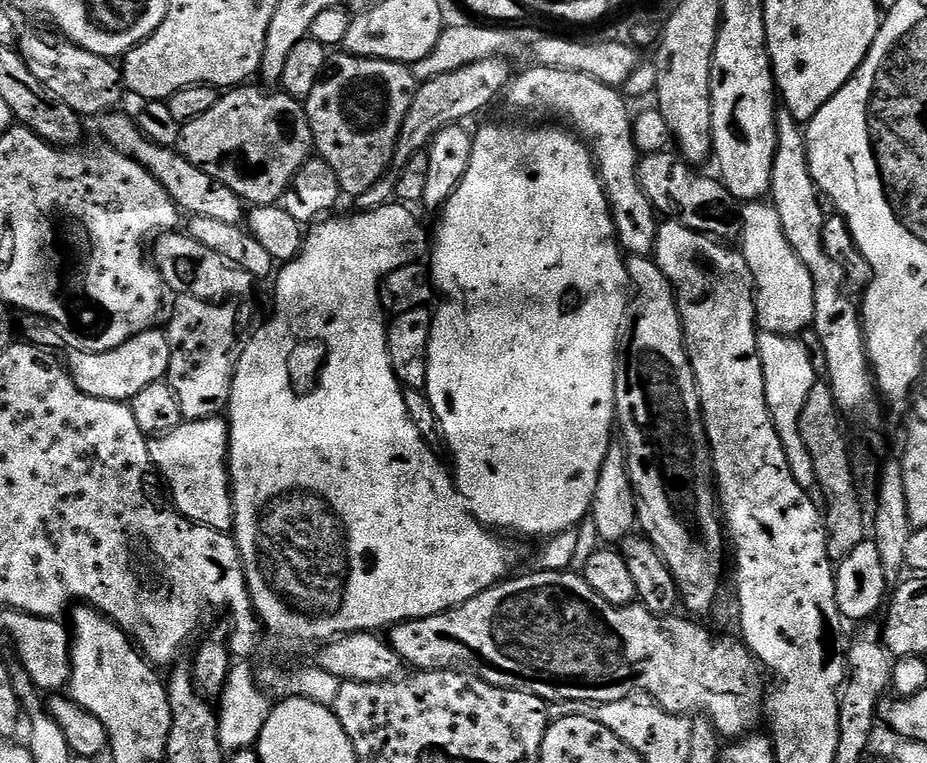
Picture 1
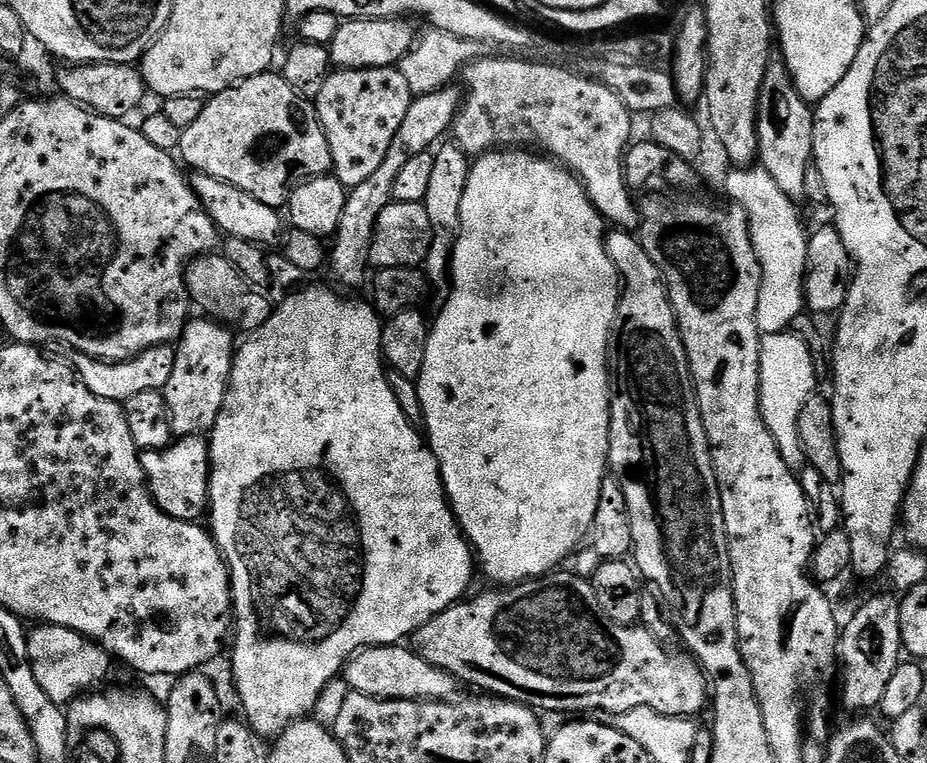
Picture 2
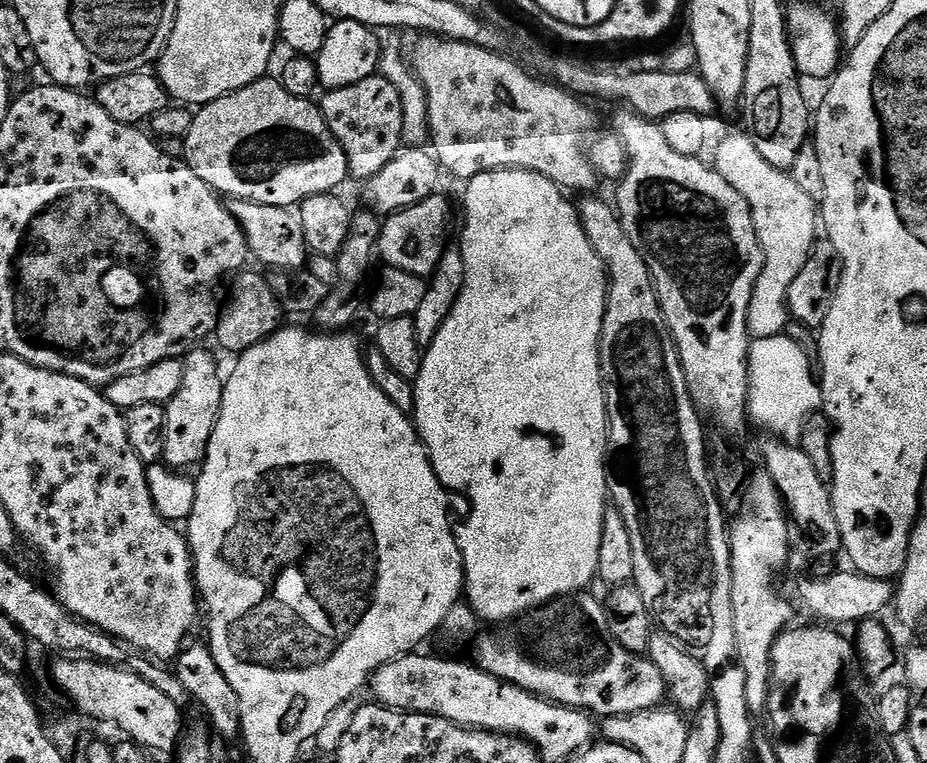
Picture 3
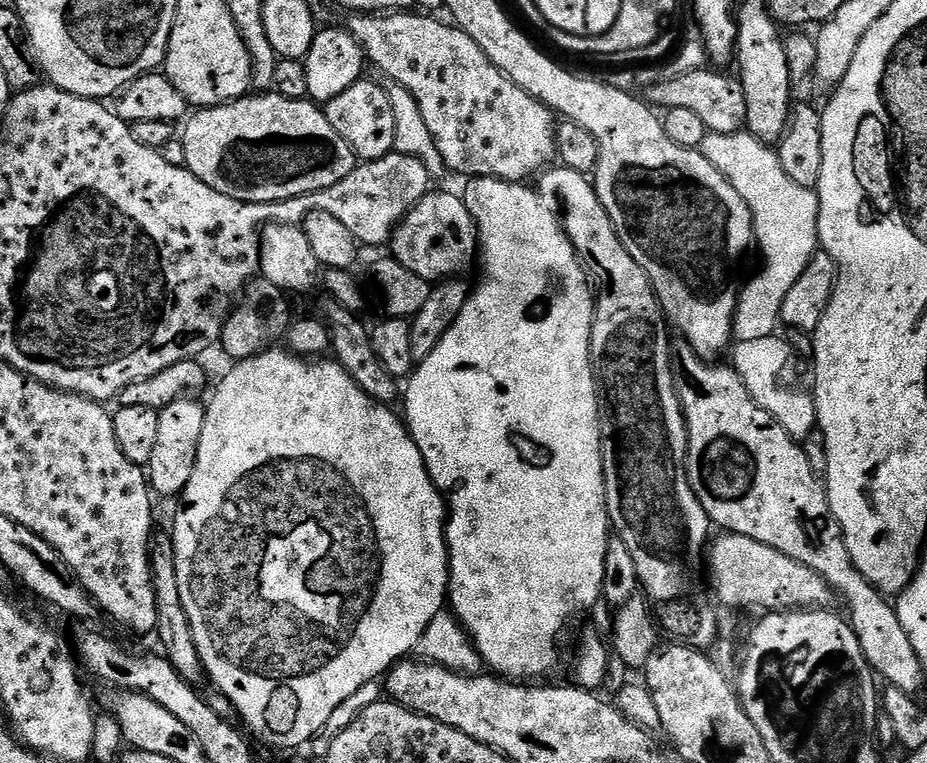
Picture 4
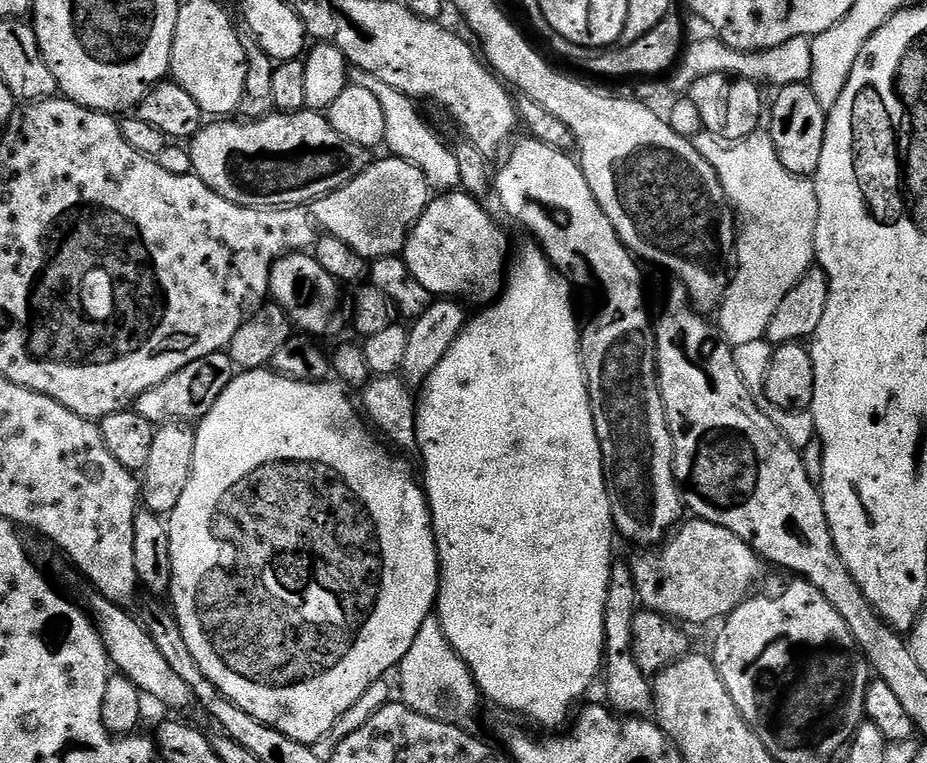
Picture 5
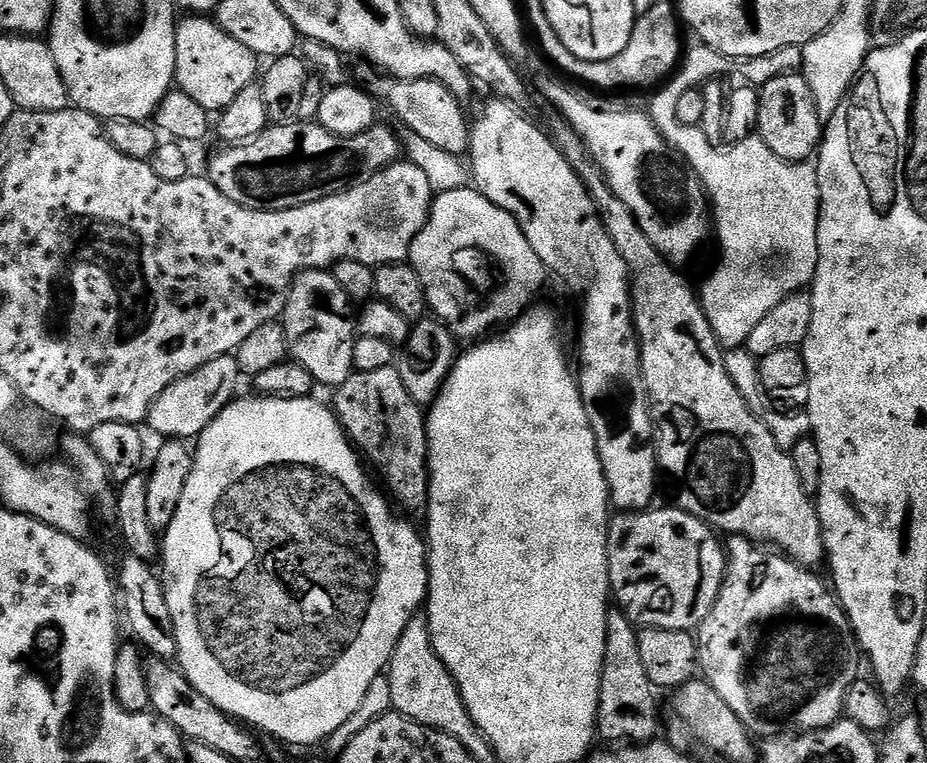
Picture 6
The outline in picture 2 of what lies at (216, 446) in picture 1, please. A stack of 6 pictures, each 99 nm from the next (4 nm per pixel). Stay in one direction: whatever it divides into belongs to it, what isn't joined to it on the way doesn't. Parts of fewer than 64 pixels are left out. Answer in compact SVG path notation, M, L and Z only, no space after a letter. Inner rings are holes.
M186 436L177 439L169 448L162 452L145 452L144 474L148 478L148 489L156 499L156 505L170 518L179 520L199 521L200 515L208 512L208 478L210 475L210 444L204 436Z

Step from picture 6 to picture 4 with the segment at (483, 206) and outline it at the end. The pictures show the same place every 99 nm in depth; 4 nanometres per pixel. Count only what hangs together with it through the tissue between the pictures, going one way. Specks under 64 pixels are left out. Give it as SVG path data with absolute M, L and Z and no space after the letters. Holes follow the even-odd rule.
M430 190L400 221L400 225L392 233L391 248L391 255L394 259L402 262L402 266L414 270L414 274L426 278L429 282L439 282L449 278L456 278L464 274L464 271L472 263L477 263L478 237L476 235L476 223L470 214L470 210L466 210L463 199L457 193L455 196L452 192Z

